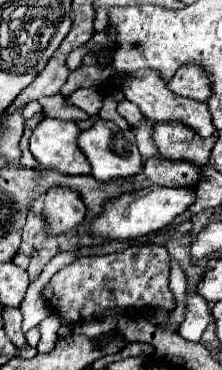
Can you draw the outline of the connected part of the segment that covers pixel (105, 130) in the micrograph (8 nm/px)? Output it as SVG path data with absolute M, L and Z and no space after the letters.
M99 120L93 128L83 130L79 134L79 148L83 150L83 154L91 162L93 178L97 178L99 182L109 182L109 180L115 180L115 178L129 178L129 176L135 176L143 170L143 158L137 150L133 132L121 130L113 122Z

